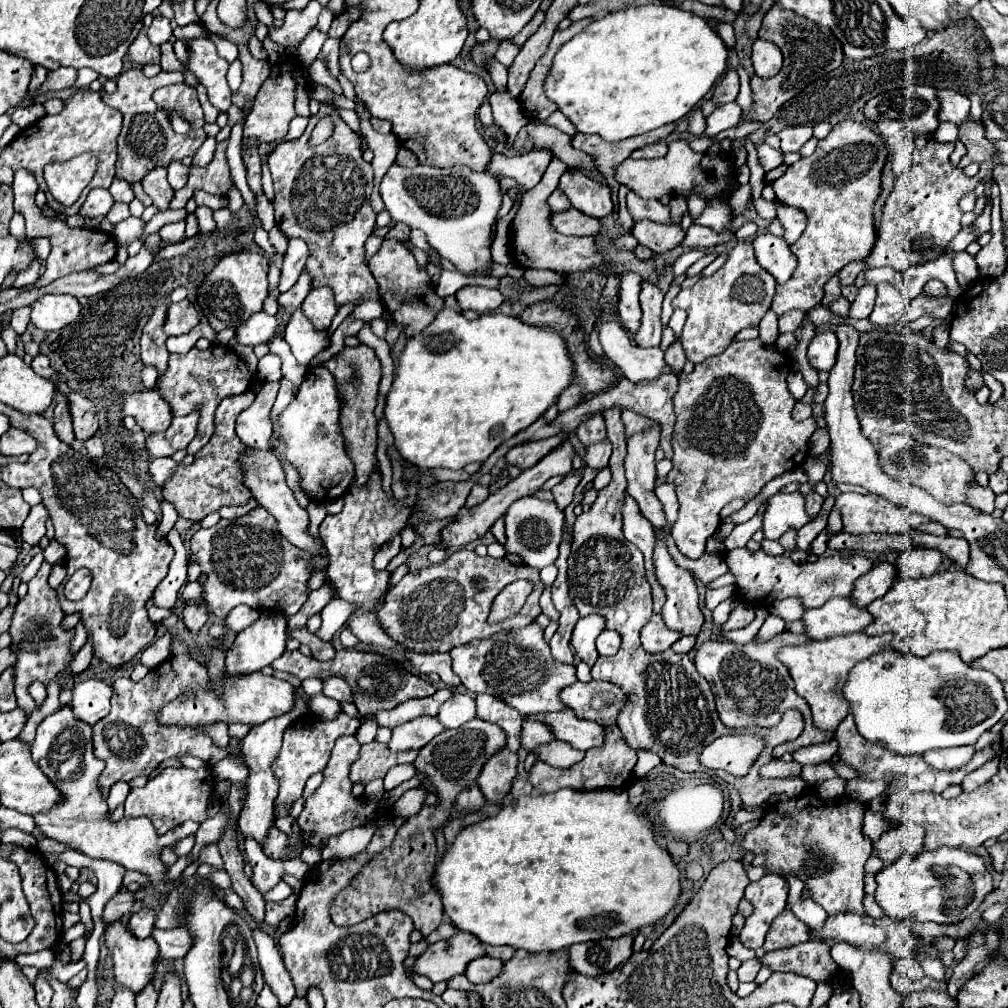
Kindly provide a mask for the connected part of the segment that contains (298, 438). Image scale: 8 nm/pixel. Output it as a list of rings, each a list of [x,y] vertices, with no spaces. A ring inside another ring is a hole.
[[[321,366],[309,368],[303,384],[299,386],[295,400],[291,400],[291,404],[279,414],[279,424],[281,424],[281,432],[275,436],[275,444],[271,448],[277,450],[277,440],[283,440],[285,460],[299,472],[299,488],[315,502],[329,502],[329,500],[341,498],[353,482],[355,468],[351,464],[351,458],[345,452],[345,442],[343,442],[343,434],[339,426],[339,400],[335,392],[335,378],[327,368],[321,368]]]

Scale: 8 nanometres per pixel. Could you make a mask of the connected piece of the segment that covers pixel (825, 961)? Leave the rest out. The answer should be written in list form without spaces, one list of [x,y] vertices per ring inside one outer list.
[[[817,940],[767,952],[759,962],[771,972],[799,972],[817,982],[825,982],[837,972],[837,964],[829,954],[829,944],[819,944]]]

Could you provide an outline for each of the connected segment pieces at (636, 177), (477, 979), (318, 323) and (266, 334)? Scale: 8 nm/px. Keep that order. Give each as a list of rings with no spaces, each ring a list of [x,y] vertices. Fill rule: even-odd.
[[[675,140],[669,144],[669,152],[663,158],[655,160],[633,160],[627,158],[621,164],[615,166],[615,180],[623,186],[627,186],[637,196],[649,200],[649,198],[661,198],[663,194],[669,196],[693,196],[701,194],[703,198],[725,198],[731,192],[731,158],[727,154],[701,154],[693,152],[685,140]]]
[[[481,956],[481,958],[475,958],[467,964],[465,976],[469,978],[469,982],[481,984],[481,982],[493,980],[501,972],[501,968],[503,968],[501,960],[491,958],[491,956]]]
[[[313,288],[303,300],[303,314],[315,328],[329,328],[333,316],[337,314],[337,304],[331,296],[331,288]]]
[[[257,312],[255,316],[249,316],[249,320],[245,320],[239,328],[237,328],[237,342],[245,344],[245,346],[257,346],[263,344],[271,338],[271,334],[277,328],[277,318],[269,316],[265,312]]]

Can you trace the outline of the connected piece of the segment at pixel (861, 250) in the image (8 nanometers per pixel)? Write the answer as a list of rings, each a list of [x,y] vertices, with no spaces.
[[[851,118],[837,122],[829,136],[819,140],[809,158],[791,164],[787,172],[777,178],[771,188],[775,198],[805,212],[807,228],[791,246],[799,264],[793,276],[777,286],[773,296],[773,312],[785,314],[789,310],[809,312],[821,304],[823,286],[829,278],[841,272],[849,262],[863,260],[875,244],[873,206],[881,194],[881,172],[889,160],[889,150],[879,134],[869,126]]]

